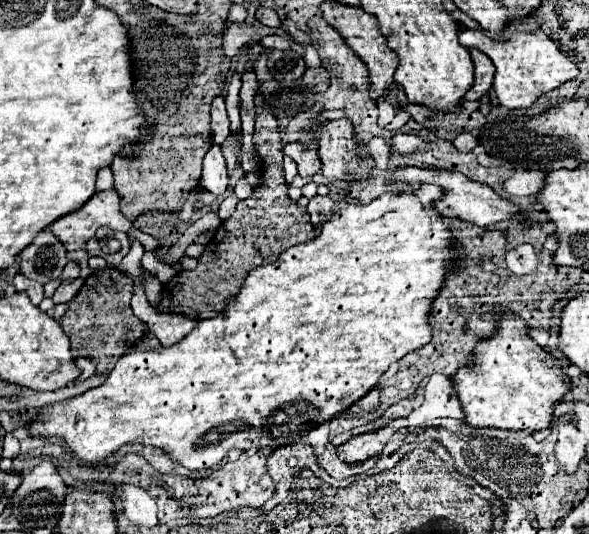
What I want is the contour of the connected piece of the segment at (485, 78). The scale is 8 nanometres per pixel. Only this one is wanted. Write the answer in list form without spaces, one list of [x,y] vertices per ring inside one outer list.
[[[472,48],[470,54],[472,54],[472,60],[474,60],[474,84],[464,94],[464,100],[480,100],[492,86],[494,64],[486,54],[482,54],[476,48]]]

